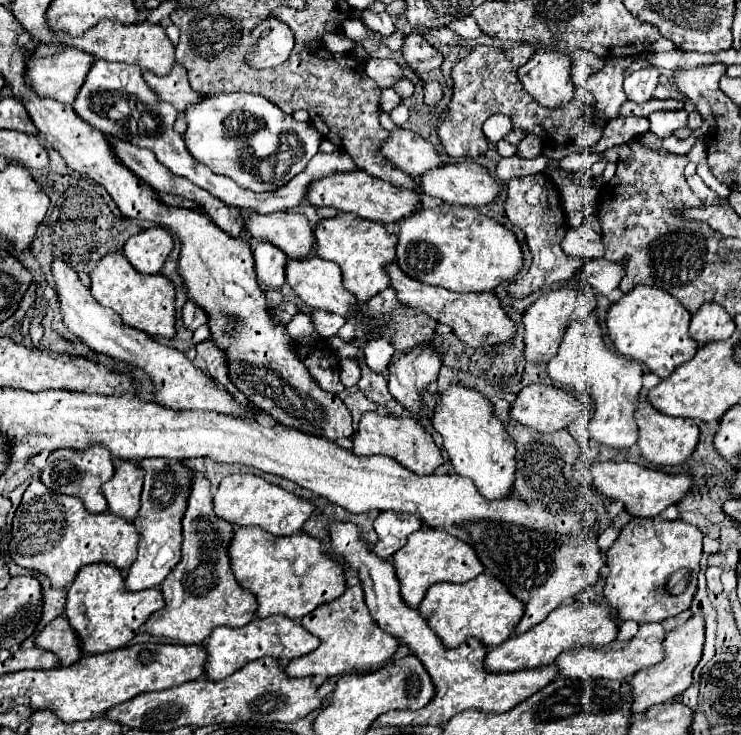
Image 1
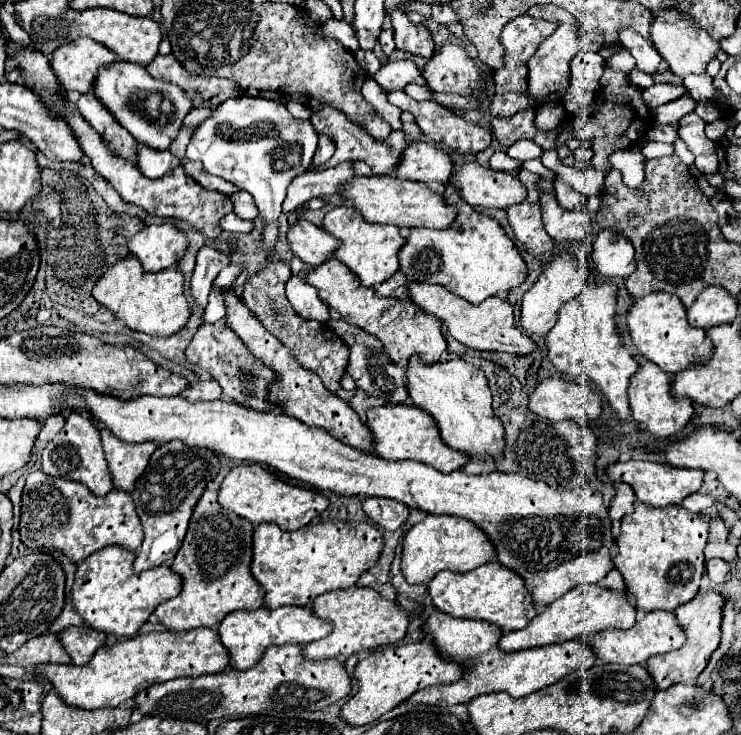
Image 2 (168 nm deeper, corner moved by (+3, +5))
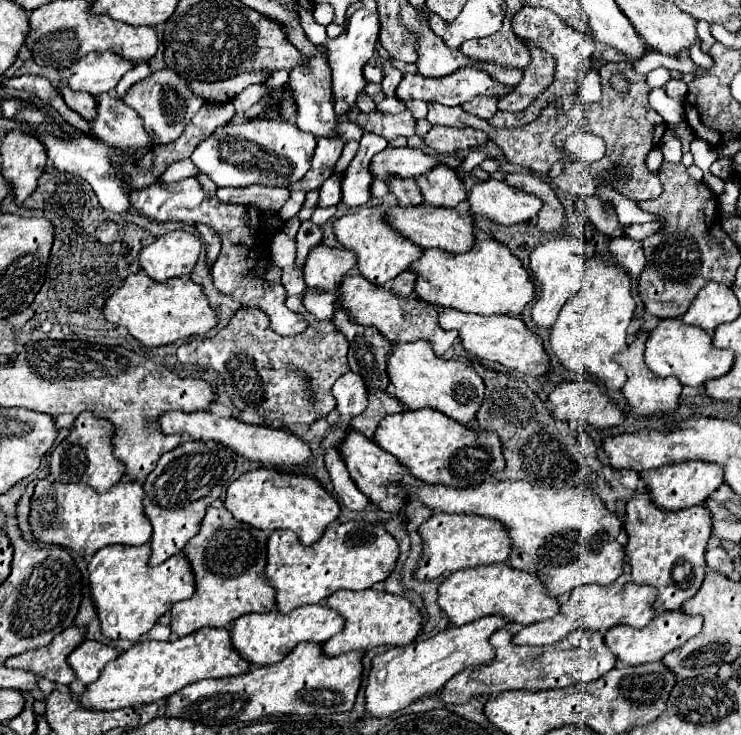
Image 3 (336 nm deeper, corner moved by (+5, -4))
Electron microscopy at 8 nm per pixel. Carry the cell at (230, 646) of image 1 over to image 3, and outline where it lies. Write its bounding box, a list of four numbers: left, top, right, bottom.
[229,606,343,666]

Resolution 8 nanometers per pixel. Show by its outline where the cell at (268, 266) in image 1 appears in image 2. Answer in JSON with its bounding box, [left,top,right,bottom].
[187,95,317,253]

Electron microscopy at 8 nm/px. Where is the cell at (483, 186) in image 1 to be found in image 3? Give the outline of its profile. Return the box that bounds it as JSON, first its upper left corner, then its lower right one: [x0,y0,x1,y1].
[467,180,541,226]

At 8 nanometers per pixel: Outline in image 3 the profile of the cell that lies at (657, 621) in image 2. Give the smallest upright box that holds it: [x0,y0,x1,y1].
[605,612,703,666]

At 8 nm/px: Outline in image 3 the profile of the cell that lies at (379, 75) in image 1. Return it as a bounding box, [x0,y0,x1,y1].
[395,68,509,106]

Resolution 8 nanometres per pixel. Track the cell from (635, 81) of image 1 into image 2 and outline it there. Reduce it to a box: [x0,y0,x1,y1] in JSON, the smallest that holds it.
[619,29,661,73]

